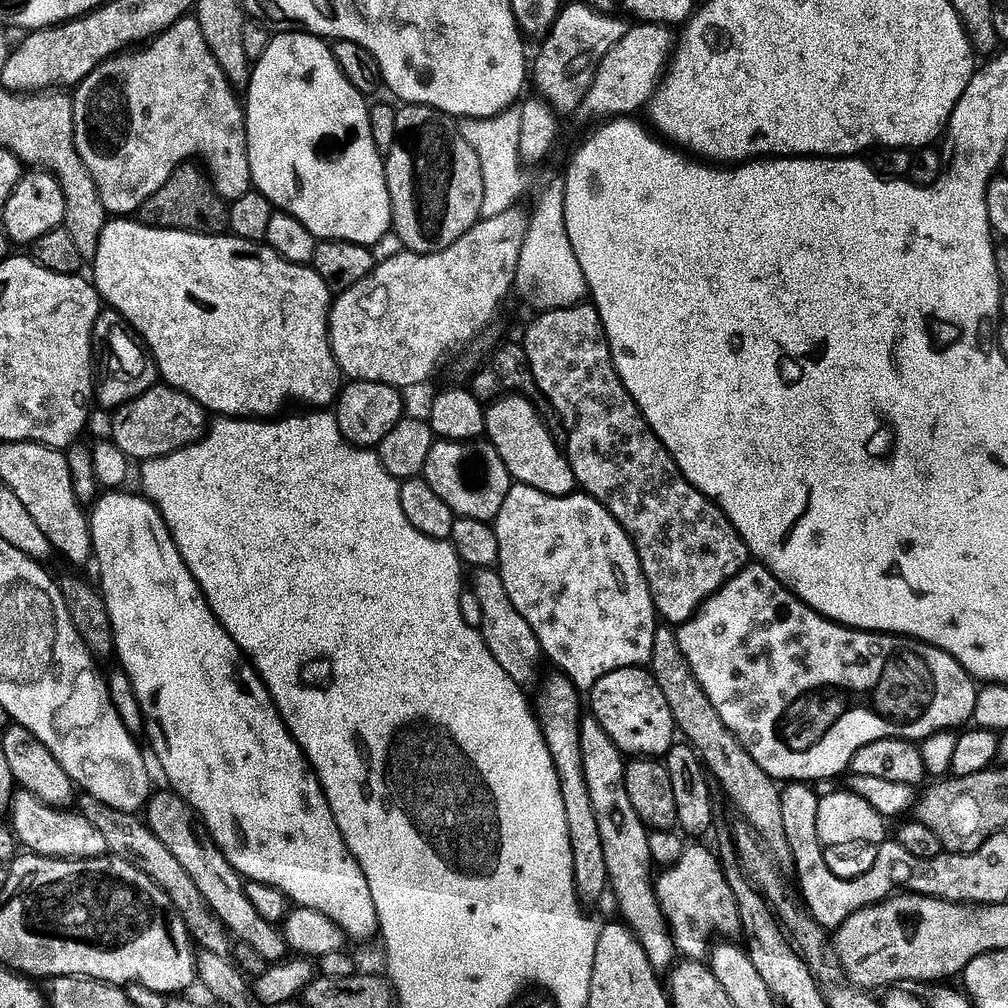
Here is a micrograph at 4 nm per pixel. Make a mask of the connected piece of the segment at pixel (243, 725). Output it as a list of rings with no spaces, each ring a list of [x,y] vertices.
[[[105,491],[91,505],[92,550],[95,563],[100,563],[98,588],[102,593],[102,603],[108,609],[108,617],[112,623],[110,635],[116,639],[116,652],[120,655],[118,664],[124,669],[124,673],[130,678],[130,682],[138,694],[138,702],[142,706],[146,725],[146,740],[152,743],[152,748],[156,751],[156,760],[164,767],[164,772],[168,775],[169,782],[172,783],[169,784],[171,791],[175,792],[177,796],[181,796],[196,811],[197,816],[207,826],[208,833],[222,850],[222,854],[226,854],[228,861],[235,866],[236,871],[244,877],[245,881],[257,880],[263,884],[274,886],[283,892],[293,905],[321,912],[322,915],[332,919],[341,928],[349,941],[368,940],[371,936],[375,937],[379,933],[380,923],[378,922],[378,910],[374,910],[374,894],[370,890],[370,882],[366,882],[366,874],[362,870],[362,866],[358,866],[356,855],[348,849],[344,835],[338,830],[338,822],[330,810],[324,787],[320,784],[319,778],[315,774],[310,774],[310,765],[305,754],[297,746],[296,740],[284,724],[284,719],[280,717],[280,711],[277,710],[276,703],[272,701],[268,687],[264,685],[264,681],[261,680],[256,669],[252,667],[248,657],[236,645],[234,638],[230,638],[228,631],[218,622],[218,618],[212,613],[207,598],[200,595],[198,582],[194,578],[194,574],[190,574],[166,522],[162,518],[162,514],[153,506],[152,501],[147,496],[143,494],[131,496],[126,491]]]

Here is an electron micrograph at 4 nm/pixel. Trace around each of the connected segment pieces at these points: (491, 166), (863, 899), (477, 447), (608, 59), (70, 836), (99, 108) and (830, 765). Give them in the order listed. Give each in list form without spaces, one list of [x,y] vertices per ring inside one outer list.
[[[511,108],[488,119],[463,119],[460,133],[469,148],[478,154],[483,172],[483,200],[480,215],[490,218],[507,212],[517,205],[526,190],[526,178],[522,172],[519,139],[522,134],[522,116],[518,108]]]
[[[798,828],[796,832],[796,844],[798,844],[798,859],[795,862],[795,875],[798,874],[800,886],[802,888],[803,903],[807,911],[814,917],[815,921],[825,930],[835,930],[852,913],[856,911],[883,902],[892,893],[892,883],[902,882],[904,880],[912,882],[916,874],[912,870],[902,870],[901,862],[908,860],[908,855],[902,850],[902,846],[894,840],[887,840],[879,845],[879,854],[876,858],[872,870],[856,878],[842,880],[830,872],[825,860],[820,860],[820,853],[816,848],[814,836],[804,834],[804,830]]]
[[[437,439],[436,444],[430,450],[430,458],[426,458],[426,466],[422,473],[422,479],[428,483],[430,490],[450,506],[455,516],[474,518],[478,522],[495,521],[496,515],[502,510],[502,502],[506,502],[506,494],[510,494],[514,483],[514,472],[509,464],[502,462],[502,454],[494,450],[487,439],[478,440],[442,440]]]
[[[637,23],[629,27],[628,33],[614,46],[596,65],[592,84],[588,93],[578,105],[588,120],[607,122],[613,118],[628,118],[635,108],[643,109],[651,100],[660,81],[664,79],[665,71],[674,51],[674,32],[671,27],[662,24]]]
[[[20,790],[15,793],[10,807],[11,814],[13,835],[33,855],[58,857],[61,860],[97,860],[109,853],[106,837],[90,825],[86,817],[69,809],[50,807],[29,792]]]
[[[194,18],[182,19],[139,50],[117,54],[98,66],[94,74],[76,85],[72,109],[78,154],[82,154],[82,162],[86,162],[86,170],[90,170],[98,186],[102,206],[116,218],[139,213],[146,198],[158,194],[182,165],[197,159],[195,156],[204,159],[203,167],[224,200],[231,202],[253,191],[246,108],[241,97],[239,100],[236,96],[237,89],[226,78],[222,66],[218,66],[218,58],[210,54],[210,46],[206,46],[206,38],[202,38]]]
[[[759,562],[749,563],[747,568],[734,578],[730,578],[704,604],[700,605],[695,616],[686,624],[679,625],[676,632],[678,646],[682,646],[682,654],[686,654],[686,662],[690,662],[690,670],[694,670],[694,678],[706,690],[706,698],[718,710],[722,722],[742,742],[751,758],[777,782],[814,782],[812,780],[832,780],[835,776],[847,773],[852,767],[854,754],[862,750],[862,746],[870,746],[870,742],[879,740],[920,740],[932,738],[939,732],[950,732],[965,727],[964,723],[972,720],[976,709],[977,681],[950,654],[931,644],[921,644],[920,641],[907,636],[881,634],[849,628],[843,624],[829,620],[820,615],[804,601],[784,587],[780,579]]]

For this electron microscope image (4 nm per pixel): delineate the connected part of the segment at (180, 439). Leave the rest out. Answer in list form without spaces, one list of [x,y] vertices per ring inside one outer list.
[[[157,384],[131,403],[115,409],[113,416],[110,435],[113,443],[127,459],[134,458],[137,462],[155,460],[176,453],[178,449],[189,448],[204,440],[210,427],[206,408],[184,391],[165,384]]]

